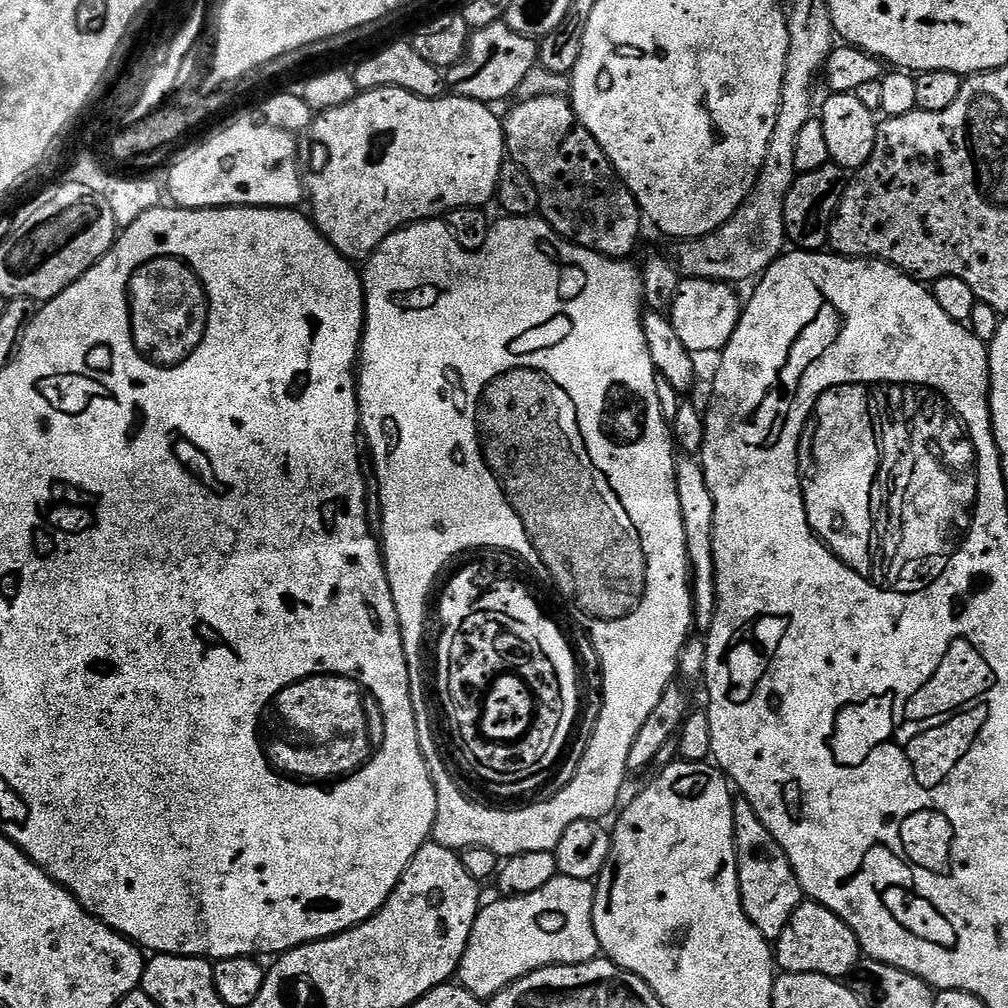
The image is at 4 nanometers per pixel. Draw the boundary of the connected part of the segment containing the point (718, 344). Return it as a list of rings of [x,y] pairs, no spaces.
[[[700,276],[681,279],[674,294],[670,319],[675,333],[688,352],[719,354],[724,351],[730,338],[734,338],[742,311],[742,296],[740,300],[739,294],[732,288],[735,287],[723,280],[703,280]]]

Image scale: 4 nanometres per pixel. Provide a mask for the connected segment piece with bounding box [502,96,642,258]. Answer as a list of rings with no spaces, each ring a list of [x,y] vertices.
[[[532,96],[514,105],[508,117],[503,117],[502,123],[507,155],[515,164],[522,166],[530,178],[534,178],[534,186],[538,186],[540,195],[539,215],[545,222],[565,240],[571,240],[591,252],[601,252],[603,256],[613,258],[631,257],[631,252],[636,248],[636,239],[640,236],[640,203],[614,170],[602,146],[598,146],[588,131],[578,126],[576,111],[571,103],[560,96]]]

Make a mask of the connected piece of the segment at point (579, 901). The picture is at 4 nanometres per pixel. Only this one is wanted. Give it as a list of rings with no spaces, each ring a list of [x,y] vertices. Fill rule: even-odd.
[[[558,874],[546,882],[542,890],[534,890],[534,894],[504,896],[499,899],[481,907],[470,930],[470,942],[466,942],[466,950],[460,959],[458,983],[479,1000],[491,1001],[503,988],[510,987],[514,981],[540,968],[550,968],[553,964],[581,964],[601,955],[592,917],[592,907],[596,901],[593,881],[575,880]]]

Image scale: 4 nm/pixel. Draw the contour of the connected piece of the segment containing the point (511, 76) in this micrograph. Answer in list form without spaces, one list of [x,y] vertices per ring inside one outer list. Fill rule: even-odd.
[[[506,22],[491,24],[473,31],[464,57],[454,67],[447,69],[446,84],[455,95],[492,106],[495,100],[514,95],[537,64],[538,44],[533,37],[510,30]]]

